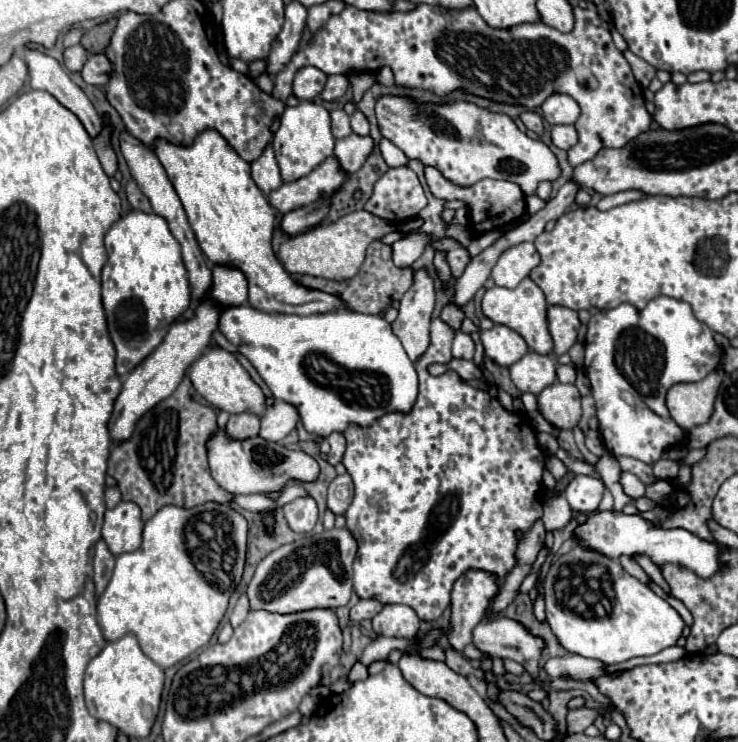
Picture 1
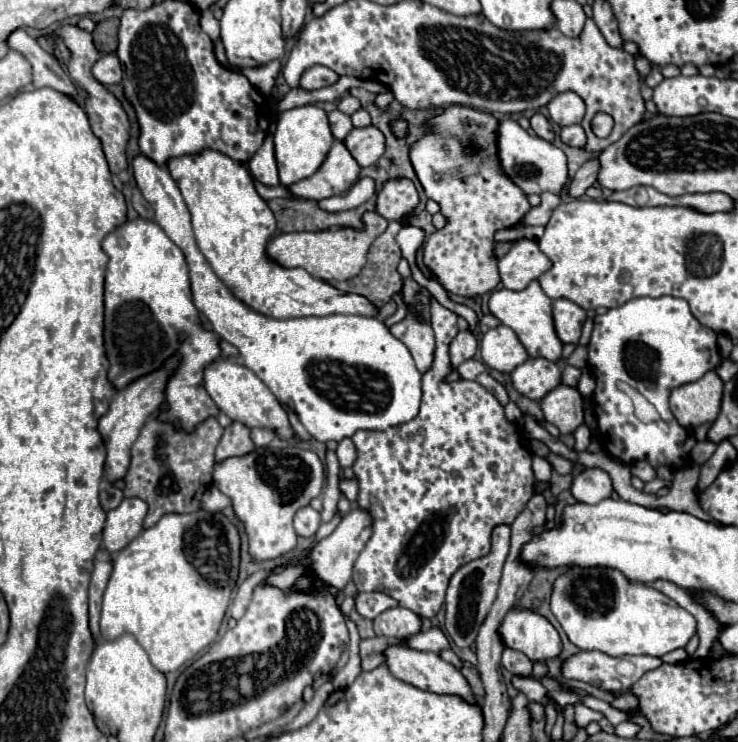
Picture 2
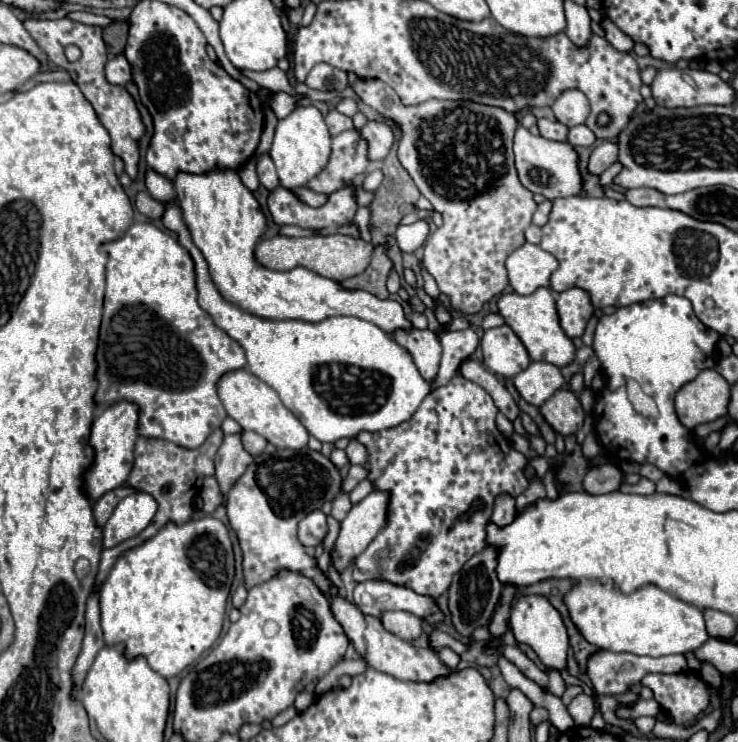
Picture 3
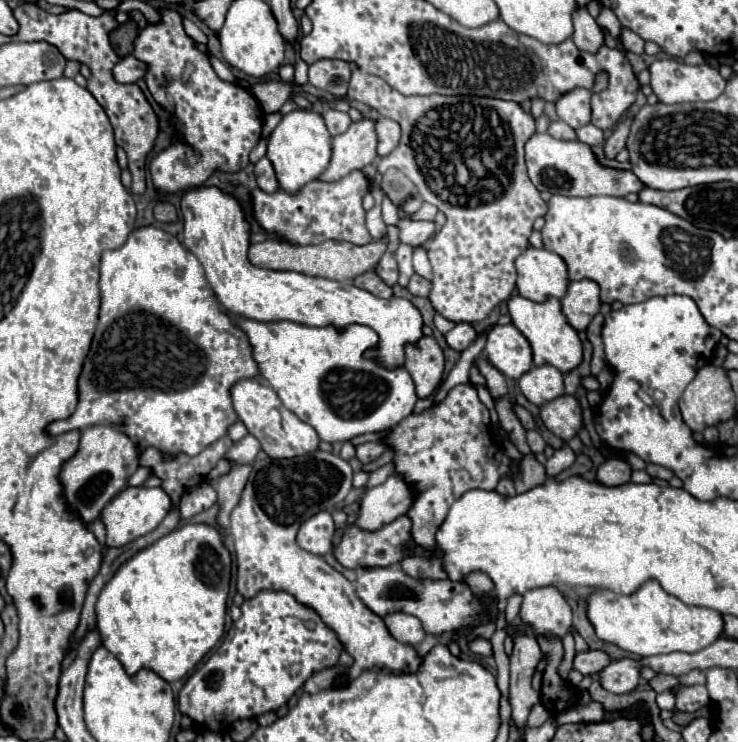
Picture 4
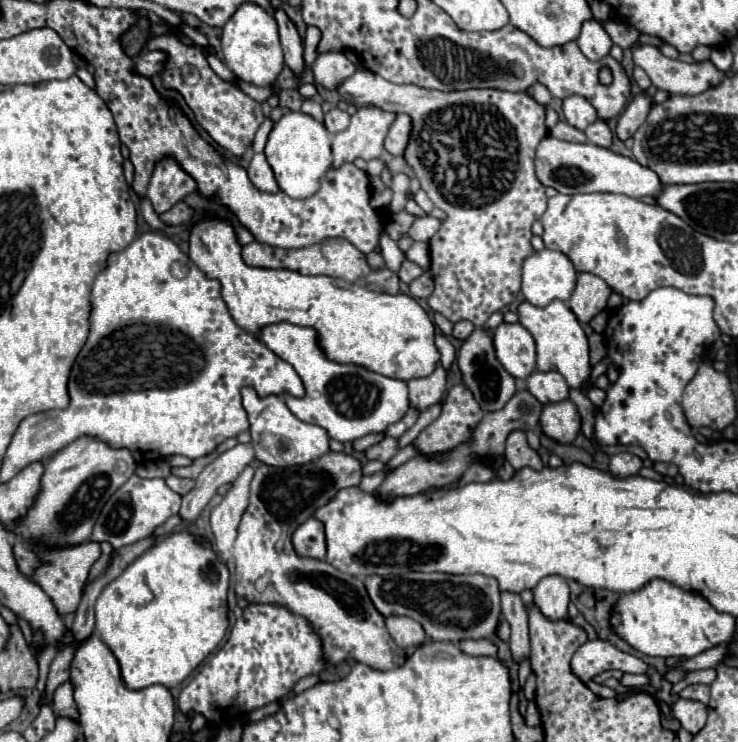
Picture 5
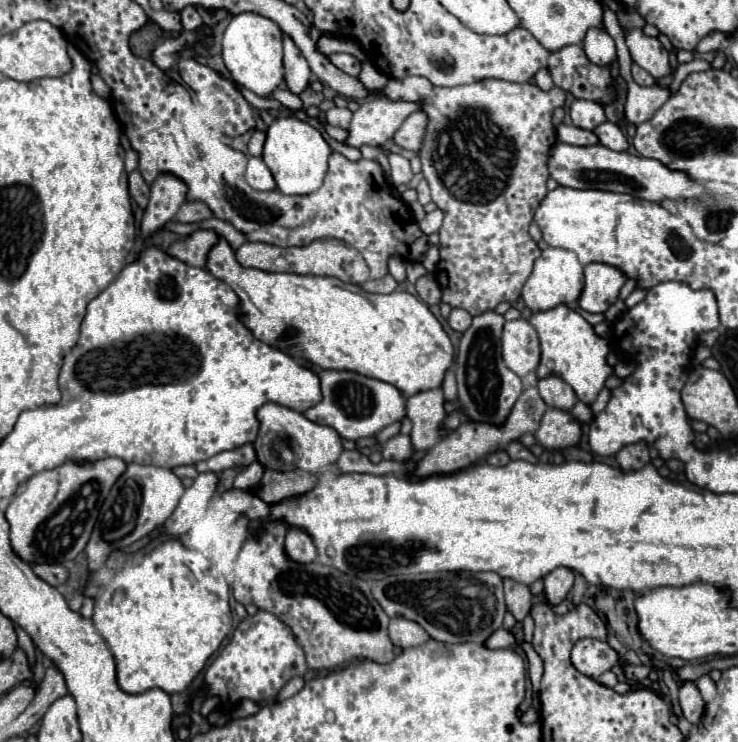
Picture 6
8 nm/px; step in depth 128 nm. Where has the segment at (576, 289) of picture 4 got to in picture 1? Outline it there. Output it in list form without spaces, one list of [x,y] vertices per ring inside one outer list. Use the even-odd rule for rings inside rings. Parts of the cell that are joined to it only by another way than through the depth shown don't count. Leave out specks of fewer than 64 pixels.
[[[548,306],[548,326],[554,340],[554,354],[566,354],[578,336],[578,312],[566,306]]]

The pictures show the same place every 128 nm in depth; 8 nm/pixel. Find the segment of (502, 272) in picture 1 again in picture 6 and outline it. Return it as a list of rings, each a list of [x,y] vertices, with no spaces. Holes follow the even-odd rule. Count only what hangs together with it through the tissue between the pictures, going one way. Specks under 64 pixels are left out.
[[[546,248],[542,256],[534,262],[534,270],[522,290],[522,300],[532,312],[544,312],[560,304],[576,302],[580,298],[582,286],[584,286],[584,272],[582,264],[578,262],[578,256],[564,248]]]

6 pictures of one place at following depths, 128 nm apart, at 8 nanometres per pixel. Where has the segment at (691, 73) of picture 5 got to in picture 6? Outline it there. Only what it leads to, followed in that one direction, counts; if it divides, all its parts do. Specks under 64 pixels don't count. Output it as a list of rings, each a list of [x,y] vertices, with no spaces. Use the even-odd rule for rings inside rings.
[[[632,28],[626,32],[626,46],[632,60],[644,70],[648,70],[656,80],[670,74],[668,52],[662,48],[658,38],[646,36],[642,28]]]

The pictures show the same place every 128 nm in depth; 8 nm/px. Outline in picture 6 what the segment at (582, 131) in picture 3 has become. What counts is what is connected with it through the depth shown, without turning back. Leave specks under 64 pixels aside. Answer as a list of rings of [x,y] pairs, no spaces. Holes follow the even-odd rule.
[[[604,122],[594,132],[600,138],[602,146],[606,146],[610,150],[628,150],[628,140],[626,140],[624,132],[620,130],[620,126],[616,126],[614,122]]]

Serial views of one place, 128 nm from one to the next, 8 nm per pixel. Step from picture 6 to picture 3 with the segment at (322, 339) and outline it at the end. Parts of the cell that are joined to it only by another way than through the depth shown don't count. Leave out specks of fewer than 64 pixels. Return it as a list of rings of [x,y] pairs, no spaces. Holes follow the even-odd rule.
[[[212,170],[206,172],[204,176],[192,176],[192,174],[178,174],[174,180],[178,204],[182,210],[182,218],[190,230],[192,242],[198,246],[202,252],[204,260],[208,262],[208,270],[212,276],[212,282],[216,284],[218,292],[234,306],[240,310],[260,316],[260,318],[270,318],[270,320],[304,320],[304,322],[322,322],[330,316],[356,316],[362,320],[368,320],[382,328],[388,336],[392,336],[396,330],[410,330],[412,322],[404,314],[404,308],[396,300],[380,300],[374,294],[366,290],[346,290],[338,282],[318,276],[304,267],[296,267],[287,272],[268,270],[260,266],[254,258],[254,246],[266,232],[266,218],[260,212],[260,206],[252,192],[242,184],[238,172],[234,170]]]

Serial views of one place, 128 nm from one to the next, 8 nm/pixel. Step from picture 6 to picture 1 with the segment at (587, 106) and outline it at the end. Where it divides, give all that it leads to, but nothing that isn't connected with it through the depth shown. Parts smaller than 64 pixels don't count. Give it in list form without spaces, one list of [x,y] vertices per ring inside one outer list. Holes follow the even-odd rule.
[[[552,94],[542,104],[542,116],[550,124],[574,124],[580,116],[580,106],[568,94]]]

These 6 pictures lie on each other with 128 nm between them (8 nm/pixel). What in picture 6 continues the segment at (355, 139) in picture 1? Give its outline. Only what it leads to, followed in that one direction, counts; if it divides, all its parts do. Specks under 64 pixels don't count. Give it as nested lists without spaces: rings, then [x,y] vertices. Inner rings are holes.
[[[424,110],[414,112],[412,116],[408,116],[408,120],[404,120],[404,124],[400,126],[400,130],[396,132],[394,140],[398,146],[406,148],[406,150],[420,150],[422,146],[422,138],[428,126],[428,116]]]

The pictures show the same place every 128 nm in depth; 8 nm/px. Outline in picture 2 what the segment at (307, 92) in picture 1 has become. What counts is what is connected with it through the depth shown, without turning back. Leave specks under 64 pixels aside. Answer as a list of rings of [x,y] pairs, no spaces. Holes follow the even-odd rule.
[[[312,66],[312,68],[308,68],[308,72],[304,72],[300,86],[304,90],[316,90],[316,88],[336,84],[338,78],[340,76],[336,72],[332,72],[330,68],[326,68],[326,66]]]

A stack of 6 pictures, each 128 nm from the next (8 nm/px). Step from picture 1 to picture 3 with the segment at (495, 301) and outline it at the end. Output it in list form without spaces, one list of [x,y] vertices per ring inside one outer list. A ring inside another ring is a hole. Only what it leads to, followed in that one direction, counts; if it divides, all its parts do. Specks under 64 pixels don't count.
[[[538,288],[530,296],[520,296],[516,292],[502,294],[500,300],[498,300],[498,310],[504,316],[506,324],[524,342],[532,360],[544,360],[544,362],[550,362],[558,368],[562,368],[562,366],[566,366],[574,360],[576,346],[560,326],[560,318],[558,318],[558,312],[556,312],[556,300],[554,300],[554,294],[548,288]]]

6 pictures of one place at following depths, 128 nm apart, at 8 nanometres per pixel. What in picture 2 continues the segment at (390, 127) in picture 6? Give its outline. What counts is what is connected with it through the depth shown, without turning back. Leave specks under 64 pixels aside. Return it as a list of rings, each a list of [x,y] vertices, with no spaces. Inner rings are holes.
[[[334,140],[334,146],[328,152],[326,162],[306,180],[300,180],[290,186],[290,192],[296,198],[322,200],[330,196],[344,194],[360,174],[358,162],[352,158],[350,150],[342,140]]]

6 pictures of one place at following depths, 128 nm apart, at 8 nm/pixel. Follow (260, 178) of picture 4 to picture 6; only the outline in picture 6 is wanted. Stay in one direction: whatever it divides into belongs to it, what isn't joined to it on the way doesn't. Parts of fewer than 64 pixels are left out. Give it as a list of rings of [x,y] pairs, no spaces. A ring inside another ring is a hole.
[[[248,158],[248,166],[246,166],[246,182],[256,188],[256,190],[274,190],[276,182],[272,178],[272,172],[268,170],[268,166],[264,164],[262,158]]]

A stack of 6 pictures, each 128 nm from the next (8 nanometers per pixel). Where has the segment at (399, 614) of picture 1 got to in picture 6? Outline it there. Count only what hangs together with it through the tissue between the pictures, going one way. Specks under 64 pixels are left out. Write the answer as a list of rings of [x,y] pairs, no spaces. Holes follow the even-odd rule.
[[[392,618],[388,632],[396,648],[412,648],[412,646],[420,646],[430,640],[428,632],[420,628],[420,624],[406,620],[406,618]]]

